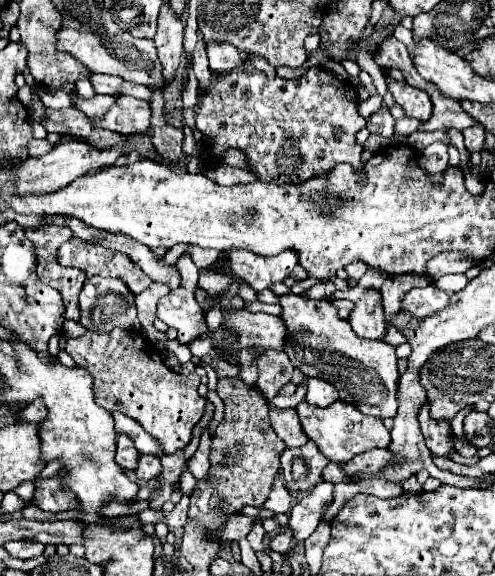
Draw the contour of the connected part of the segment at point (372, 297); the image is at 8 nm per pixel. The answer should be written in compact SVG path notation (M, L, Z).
M378 289L366 291L364 297L356 303L356 309L350 315L350 325L358 337L382 339L386 323Z

